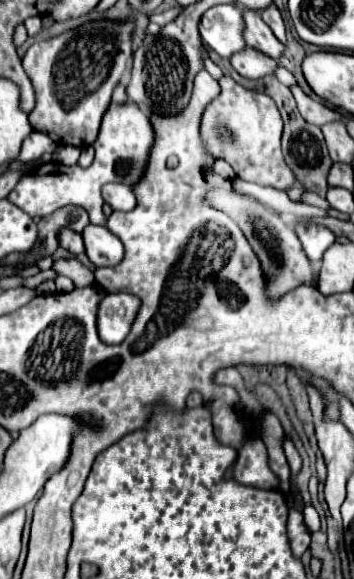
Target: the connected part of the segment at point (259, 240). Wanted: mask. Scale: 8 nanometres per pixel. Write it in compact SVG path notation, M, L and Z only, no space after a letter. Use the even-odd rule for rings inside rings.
M217 188L211 190L207 194L207 202L211 206L215 206L217 210L223 210L225 214L229 214L239 228L243 230L243 234L247 236L247 240L251 242L251 248L255 250L255 256L261 262L261 270L265 276L265 294L267 298L275 300L287 292L291 292L295 286L317 286L317 274L315 268L311 266L309 258L303 254L301 242L297 238L297 234L283 222L283 218L265 208L259 202L253 202L251 198L247 198L245 194L239 194L235 190L227 190L227 188Z

